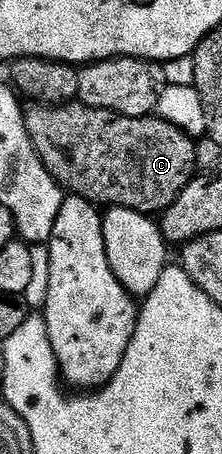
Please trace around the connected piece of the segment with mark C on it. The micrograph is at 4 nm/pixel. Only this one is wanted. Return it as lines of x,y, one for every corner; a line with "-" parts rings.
79,102
49,106
29,103
24,108
26,130
38,158
65,193
91,200
97,206
129,208
145,214
162,214
180,191
197,175
197,141
178,126
159,116
117,116
110,110
91,108

